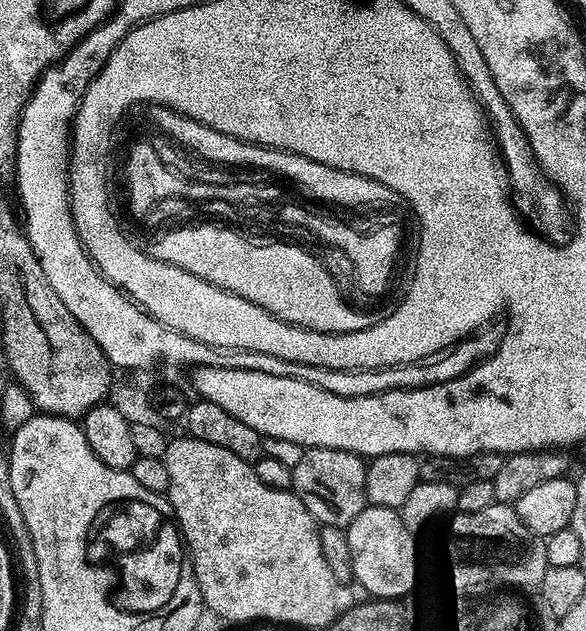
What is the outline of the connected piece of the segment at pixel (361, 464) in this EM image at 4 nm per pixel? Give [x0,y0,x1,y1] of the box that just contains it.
[291,448,366,529]

